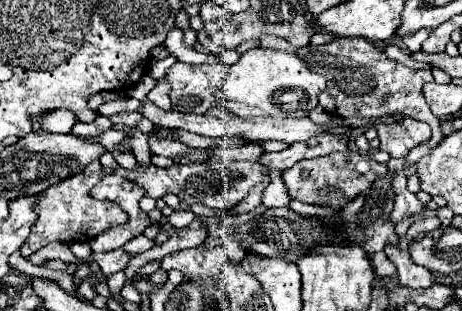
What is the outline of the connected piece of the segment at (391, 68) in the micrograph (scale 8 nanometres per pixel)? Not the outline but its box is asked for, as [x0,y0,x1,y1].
[295,38,441,166]

